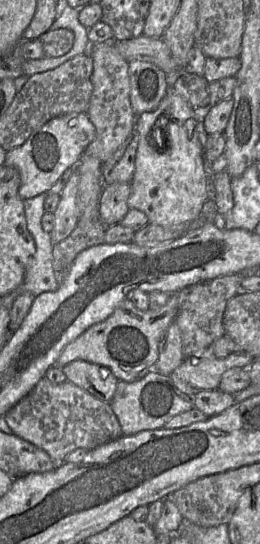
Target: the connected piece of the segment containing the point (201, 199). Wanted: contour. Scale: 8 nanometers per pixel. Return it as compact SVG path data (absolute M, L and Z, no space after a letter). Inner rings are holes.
M168 88L166 96L154 111L144 112L136 118L134 131L139 136L139 143L127 205L129 209L143 212L148 218L148 223L171 227L193 222L208 198L208 172L204 161L204 147L208 134L202 122L203 112L195 110L184 98ZM161 127L162 134L158 133Z

